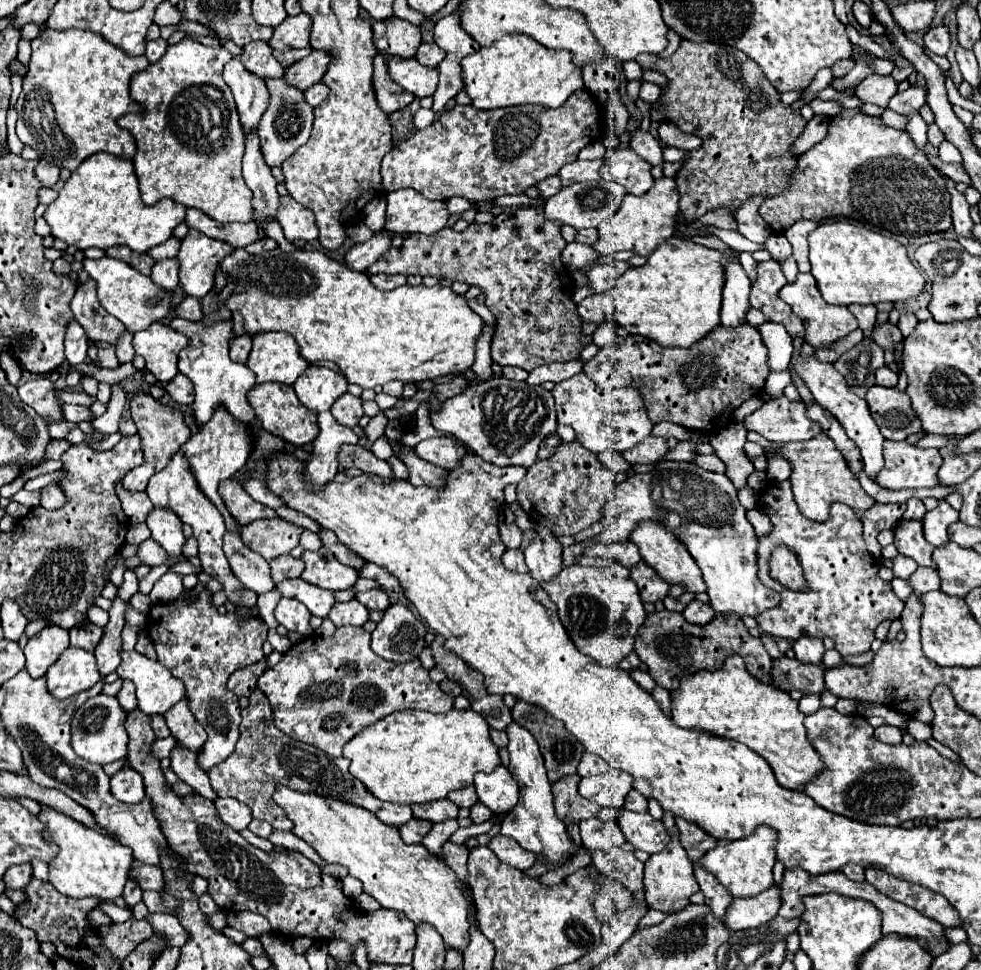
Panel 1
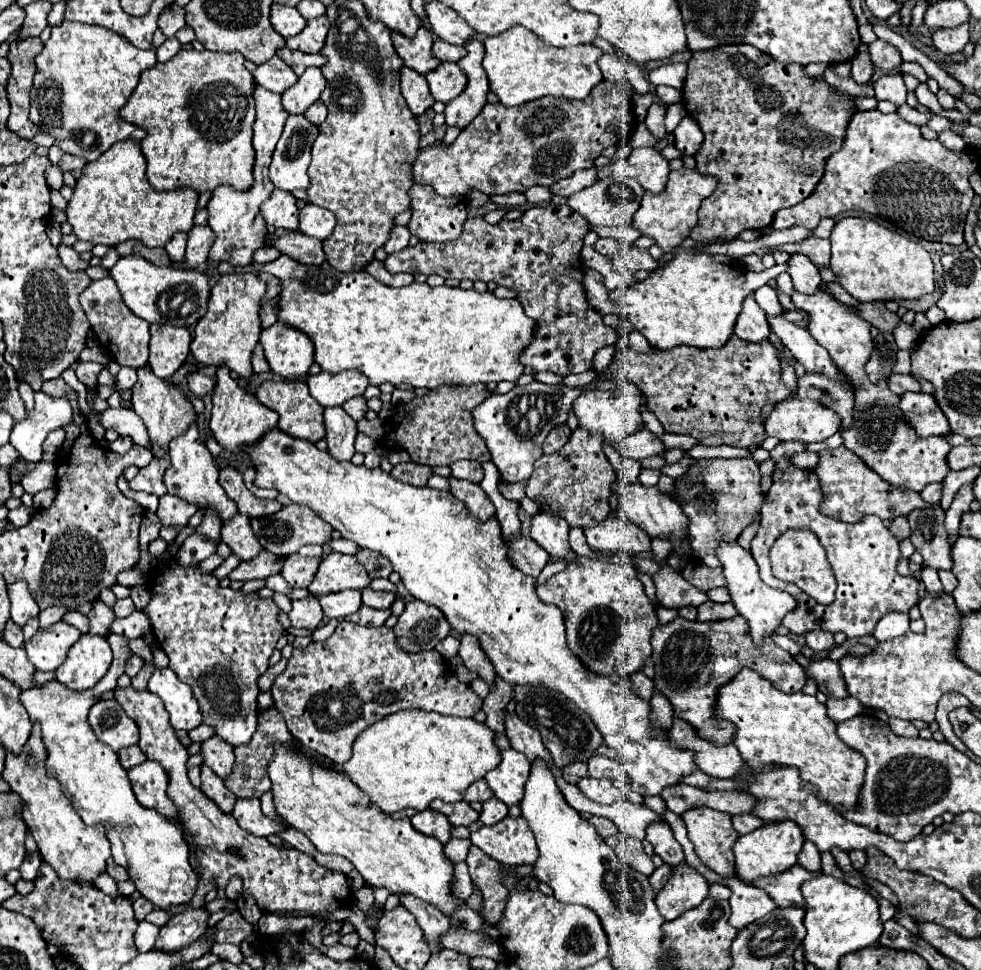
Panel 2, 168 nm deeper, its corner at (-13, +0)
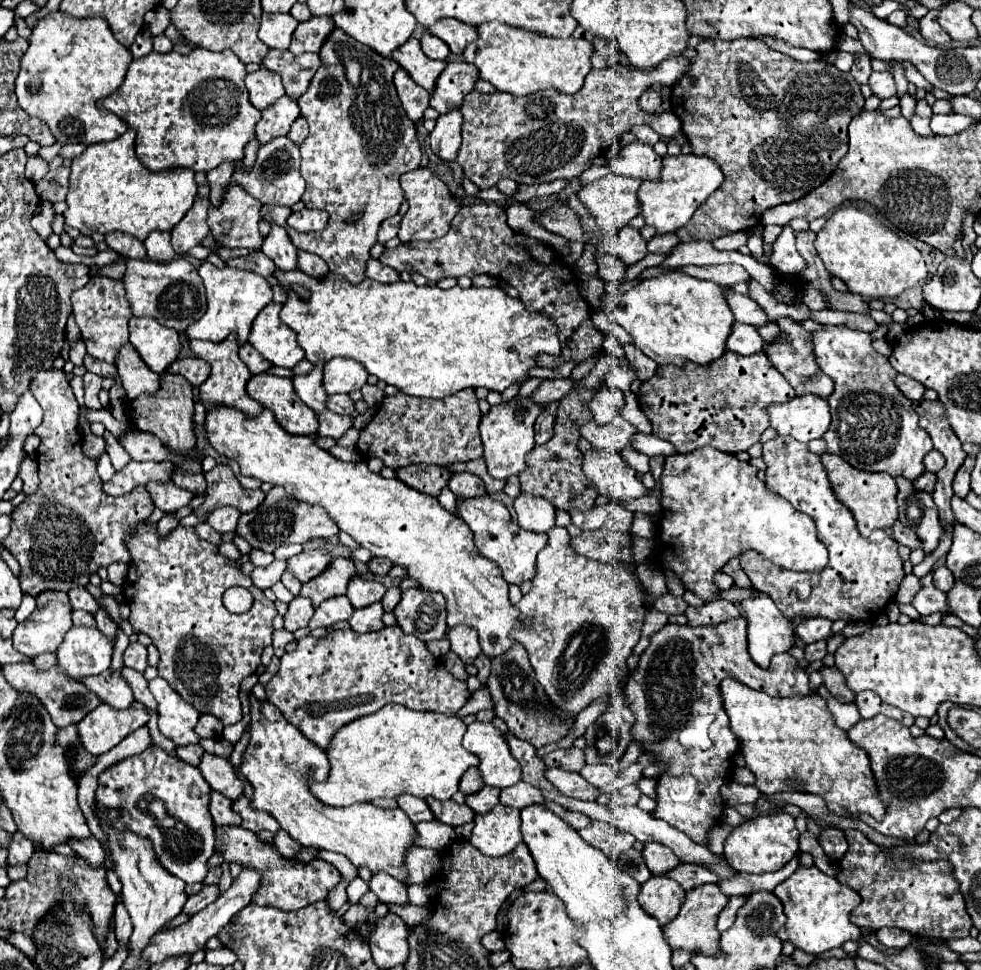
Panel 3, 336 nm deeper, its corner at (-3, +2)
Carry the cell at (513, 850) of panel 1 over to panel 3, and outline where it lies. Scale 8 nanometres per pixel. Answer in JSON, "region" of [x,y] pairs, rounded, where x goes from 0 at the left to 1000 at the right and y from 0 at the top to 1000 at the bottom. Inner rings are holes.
{"region":[[[506,830],[499,838],[483,842],[479,869],[495,884],[514,884],[532,869],[530,836],[516,830]]]}

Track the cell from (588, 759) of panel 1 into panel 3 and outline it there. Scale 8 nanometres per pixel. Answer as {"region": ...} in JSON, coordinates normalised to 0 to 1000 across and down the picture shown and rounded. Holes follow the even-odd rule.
{"region":[[[595,789],[591,795],[591,799],[608,811],[618,811],[628,801],[628,797],[630,791],[626,789]]]}

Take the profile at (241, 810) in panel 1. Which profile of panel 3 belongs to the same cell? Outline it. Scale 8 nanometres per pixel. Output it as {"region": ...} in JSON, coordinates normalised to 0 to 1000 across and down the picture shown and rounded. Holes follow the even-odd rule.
{"region":[[[243,822],[243,826],[239,826],[236,832],[239,832],[239,836],[247,842],[247,848],[245,848],[245,851],[247,851],[249,855],[253,855],[253,857],[263,859],[263,857],[267,857],[267,855],[273,855],[273,857],[281,859],[281,857],[285,855],[283,846],[281,846],[277,840],[267,838],[267,836],[261,836],[251,822]]]}

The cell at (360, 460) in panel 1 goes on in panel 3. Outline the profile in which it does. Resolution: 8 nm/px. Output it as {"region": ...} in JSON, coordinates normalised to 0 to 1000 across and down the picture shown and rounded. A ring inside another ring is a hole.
{"region":[[[416,479],[410,484],[404,484],[404,492],[424,506],[446,512],[449,504],[457,500],[459,486],[446,479]]]}

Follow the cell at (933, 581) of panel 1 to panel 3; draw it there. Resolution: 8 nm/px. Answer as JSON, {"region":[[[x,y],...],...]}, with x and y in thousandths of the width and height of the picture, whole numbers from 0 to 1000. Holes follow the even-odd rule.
{"region":[[[958,582],[952,587],[952,603],[958,607],[958,609],[968,609],[970,603],[972,603],[972,595],[968,591],[966,585]]]}

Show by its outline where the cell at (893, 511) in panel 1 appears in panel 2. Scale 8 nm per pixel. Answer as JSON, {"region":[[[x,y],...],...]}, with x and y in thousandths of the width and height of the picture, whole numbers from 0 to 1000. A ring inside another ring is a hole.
{"region":[[[924,533],[911,535],[911,537],[907,539],[907,547],[909,547],[909,552],[911,552],[915,558],[926,556],[926,554],[928,554],[928,541],[926,541],[926,535],[924,535]]]}

